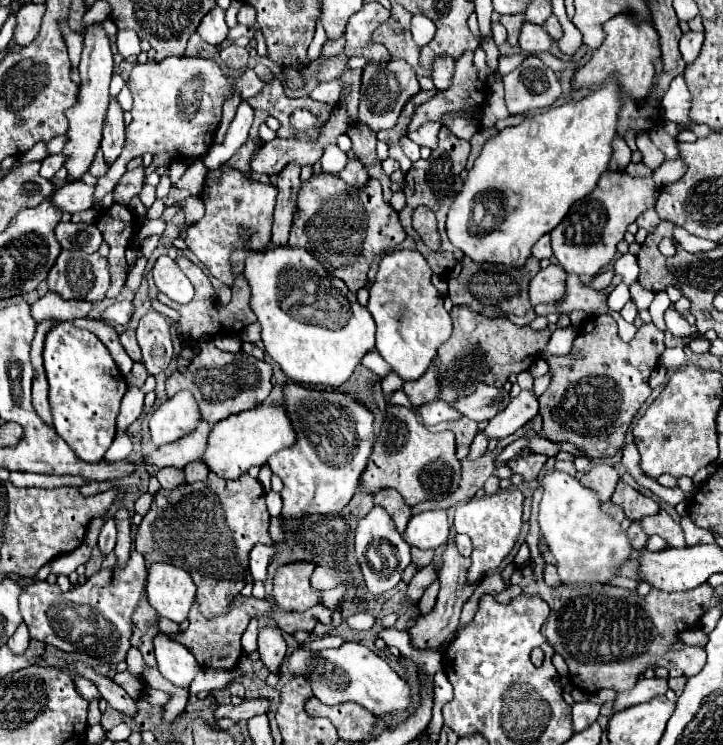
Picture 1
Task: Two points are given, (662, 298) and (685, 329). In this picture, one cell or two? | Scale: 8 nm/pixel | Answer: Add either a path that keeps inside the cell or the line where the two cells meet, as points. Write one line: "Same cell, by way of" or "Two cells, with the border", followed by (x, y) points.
Two cells, with the border (667, 332), (667, 327), (664, 321), (664, 314), (670, 307), (673, 306)

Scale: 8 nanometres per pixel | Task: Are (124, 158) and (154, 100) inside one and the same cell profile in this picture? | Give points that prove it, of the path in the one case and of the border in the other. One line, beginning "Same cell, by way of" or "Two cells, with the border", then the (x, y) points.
Same cell, by way of (152, 128)

